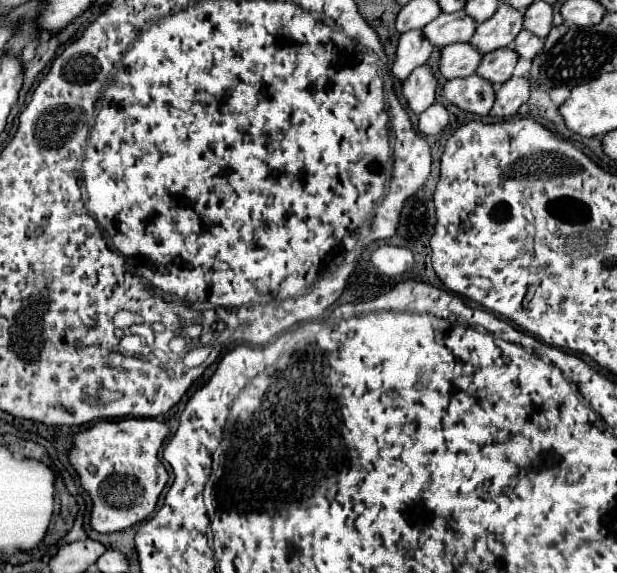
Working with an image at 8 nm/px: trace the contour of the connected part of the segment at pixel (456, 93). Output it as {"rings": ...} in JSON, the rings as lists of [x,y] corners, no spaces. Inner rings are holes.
{"rings":[[[478,74],[448,80],[442,88],[444,98],[448,98],[454,106],[474,112],[478,116],[488,116],[494,102],[496,102],[496,90],[494,84],[480,78]]]}

